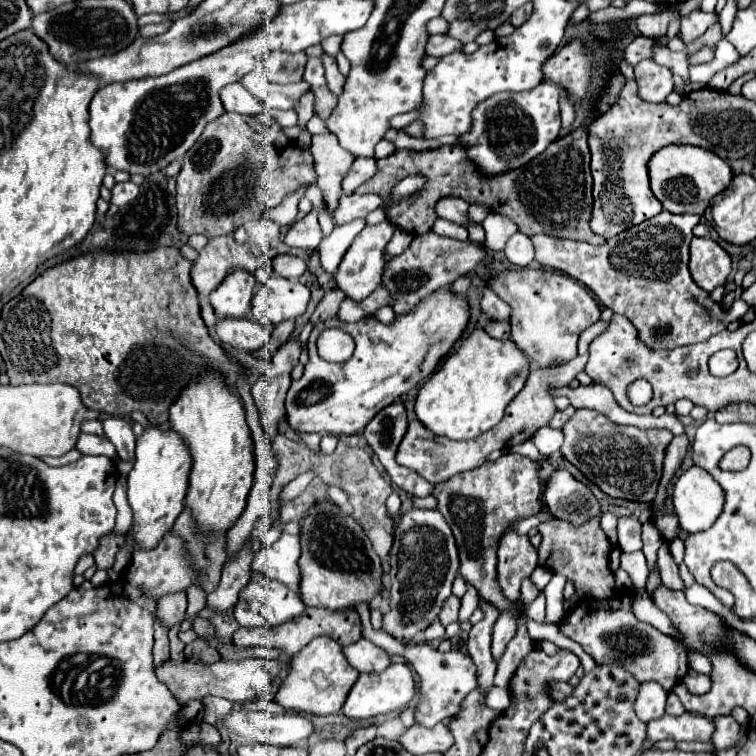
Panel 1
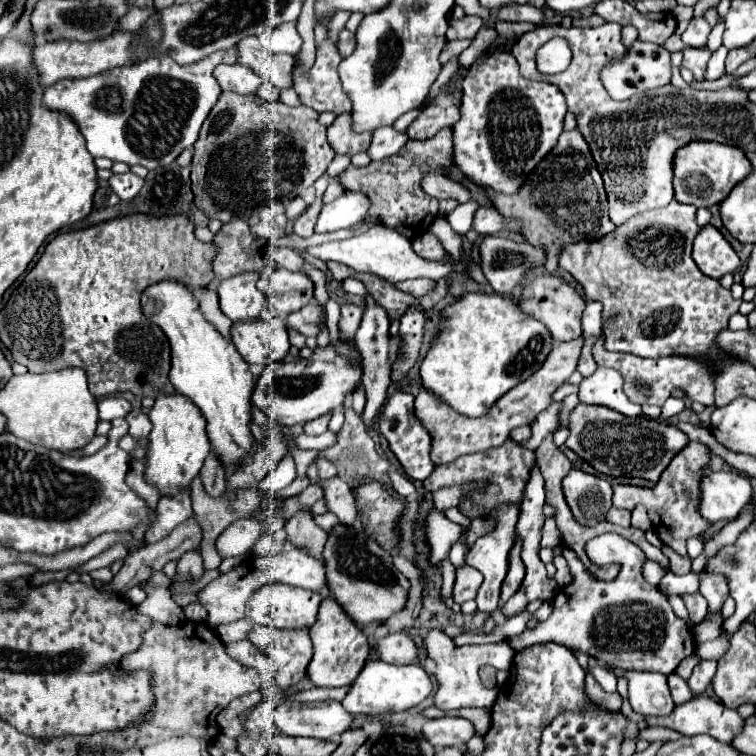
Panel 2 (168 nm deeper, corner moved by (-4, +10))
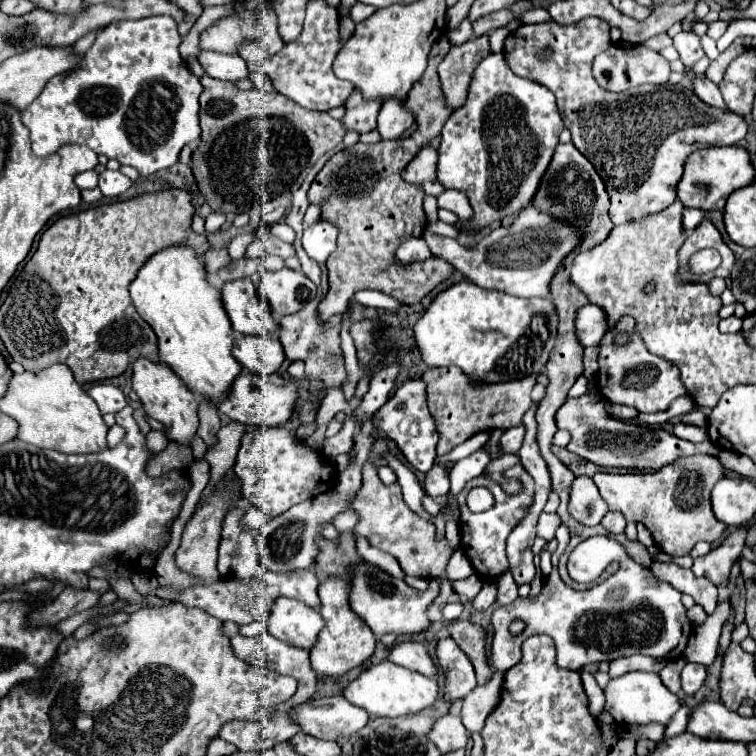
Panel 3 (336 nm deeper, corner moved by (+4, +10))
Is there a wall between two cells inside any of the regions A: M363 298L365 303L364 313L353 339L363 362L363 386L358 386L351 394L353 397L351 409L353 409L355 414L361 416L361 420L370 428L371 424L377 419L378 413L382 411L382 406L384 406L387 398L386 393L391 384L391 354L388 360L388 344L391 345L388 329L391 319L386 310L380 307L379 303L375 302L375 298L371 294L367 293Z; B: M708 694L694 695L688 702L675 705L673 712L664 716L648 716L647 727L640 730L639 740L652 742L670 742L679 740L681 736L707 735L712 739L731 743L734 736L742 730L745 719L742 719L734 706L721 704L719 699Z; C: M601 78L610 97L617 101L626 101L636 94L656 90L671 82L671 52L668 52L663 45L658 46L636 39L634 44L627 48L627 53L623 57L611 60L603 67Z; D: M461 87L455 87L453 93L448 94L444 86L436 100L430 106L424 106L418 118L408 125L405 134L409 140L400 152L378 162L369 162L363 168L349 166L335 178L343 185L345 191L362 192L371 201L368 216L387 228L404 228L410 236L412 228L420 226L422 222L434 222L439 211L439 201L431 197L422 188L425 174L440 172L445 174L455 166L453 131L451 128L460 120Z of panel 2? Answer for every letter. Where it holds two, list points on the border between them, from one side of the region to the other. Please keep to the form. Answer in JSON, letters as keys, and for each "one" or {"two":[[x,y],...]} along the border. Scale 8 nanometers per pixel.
{"A":{"two":[[363,386],[365,405],[361,415]]},"B":{"two":[[647,727],[649,725],[660,725],[683,734]]},"C":"one","D":{"two":[[450,128],[443,127],[425,139],[409,139]]}}

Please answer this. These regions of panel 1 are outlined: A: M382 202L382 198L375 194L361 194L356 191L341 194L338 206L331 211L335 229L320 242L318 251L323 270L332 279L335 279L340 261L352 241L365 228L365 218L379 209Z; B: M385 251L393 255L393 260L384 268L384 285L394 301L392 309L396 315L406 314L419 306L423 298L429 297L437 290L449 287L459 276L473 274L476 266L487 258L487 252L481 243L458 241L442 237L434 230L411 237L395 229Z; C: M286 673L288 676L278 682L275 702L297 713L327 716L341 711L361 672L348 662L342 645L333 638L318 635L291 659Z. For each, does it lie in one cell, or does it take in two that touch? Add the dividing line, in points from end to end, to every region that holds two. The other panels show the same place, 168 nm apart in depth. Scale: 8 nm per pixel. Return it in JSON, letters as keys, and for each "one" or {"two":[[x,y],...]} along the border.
{"A":{"two":[[364,219],[348,221],[335,227]]},"B":{"two":[[413,237],[410,243],[393,257]]},"C":"one"}

